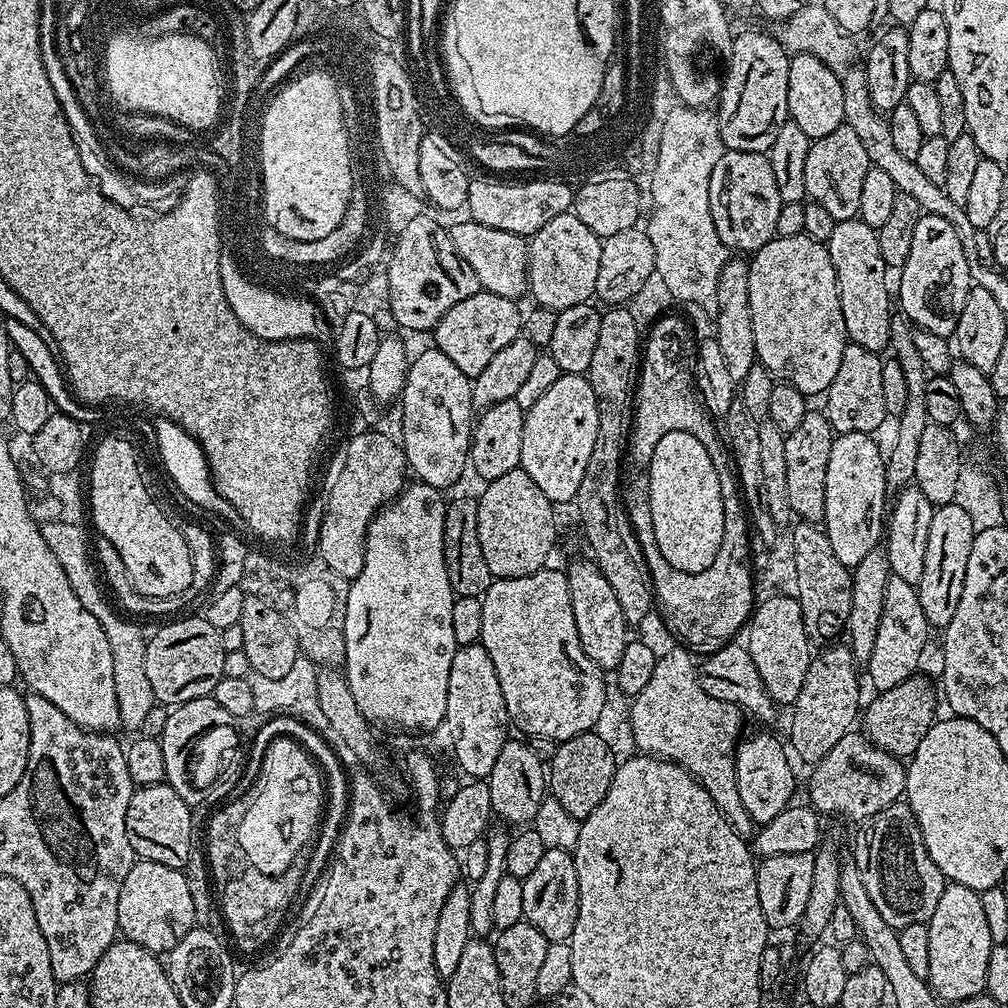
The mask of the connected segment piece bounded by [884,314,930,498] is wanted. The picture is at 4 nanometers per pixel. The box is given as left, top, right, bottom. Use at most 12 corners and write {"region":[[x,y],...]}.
{"region":[[893,315],[888,348],[906,378],[906,410],[887,449],[889,497],[918,470],[930,373],[907,316]]}

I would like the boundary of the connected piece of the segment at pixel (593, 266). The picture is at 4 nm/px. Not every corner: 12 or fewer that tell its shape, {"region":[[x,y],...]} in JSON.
{"region":[[569,210],[528,240],[528,292],[555,312],[595,297],[601,237]]}

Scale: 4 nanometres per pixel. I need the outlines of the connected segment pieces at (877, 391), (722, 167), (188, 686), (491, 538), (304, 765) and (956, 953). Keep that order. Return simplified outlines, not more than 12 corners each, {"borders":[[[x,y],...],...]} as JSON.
{"borders":[[[848,342],[823,397],[833,433],[889,419],[879,355]],[[725,150],[710,214],[736,254],[773,240],[780,205],[765,153]],[[199,615],[146,640],[161,705],[212,696],[221,629]],[[521,467],[487,481],[478,542],[492,577],[545,567],[557,509]],[[297,740],[267,741],[238,829],[250,868],[280,876],[324,811]],[[945,883],[927,922],[928,985],[955,1006],[986,986],[980,893]]]}

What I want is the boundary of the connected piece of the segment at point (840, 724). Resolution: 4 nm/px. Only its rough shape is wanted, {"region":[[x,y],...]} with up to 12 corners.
{"region":[[847,643],[813,655],[790,748],[819,764],[857,727],[862,676]]}

